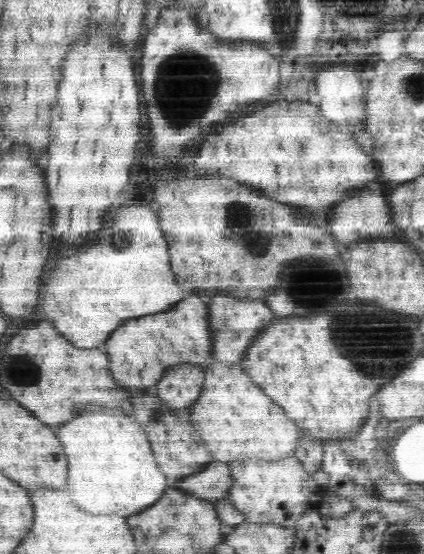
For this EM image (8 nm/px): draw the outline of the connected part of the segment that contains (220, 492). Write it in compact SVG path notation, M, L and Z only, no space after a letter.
M216 460L205 466L202 471L172 482L174 488L210 502L228 499L233 484L234 477L229 463L224 464Z

